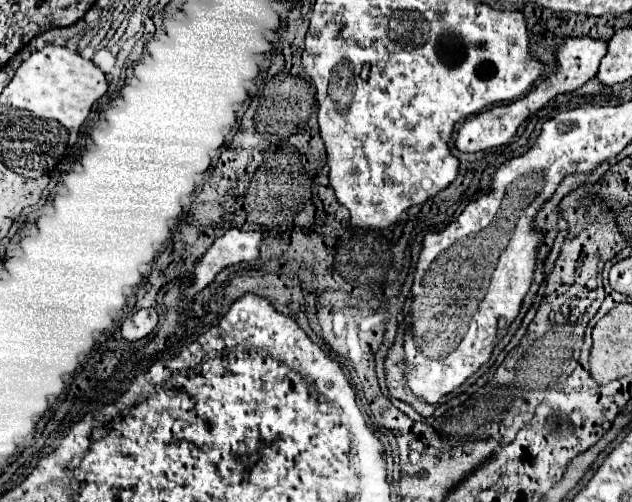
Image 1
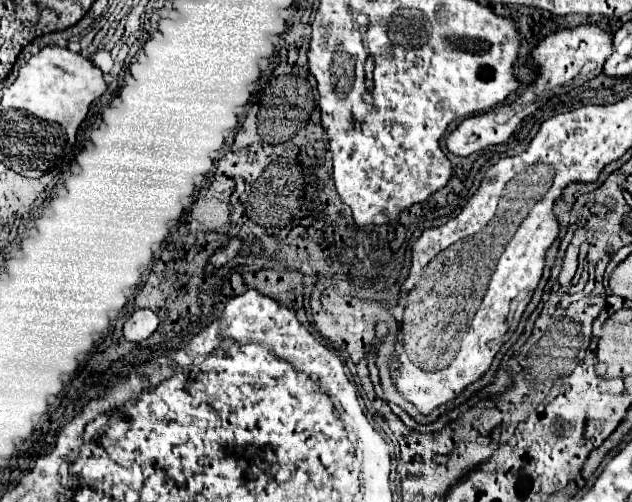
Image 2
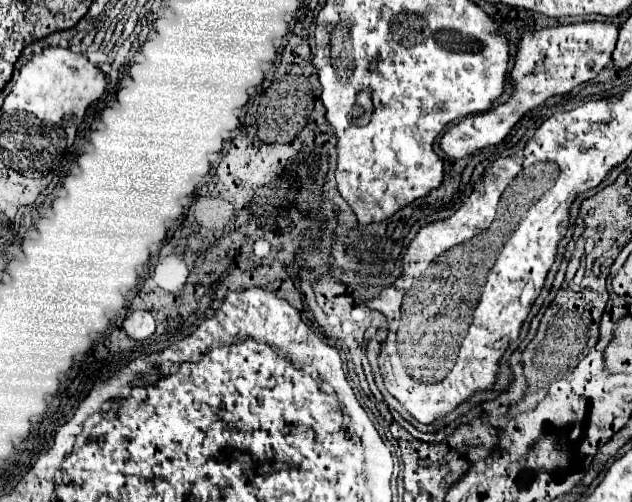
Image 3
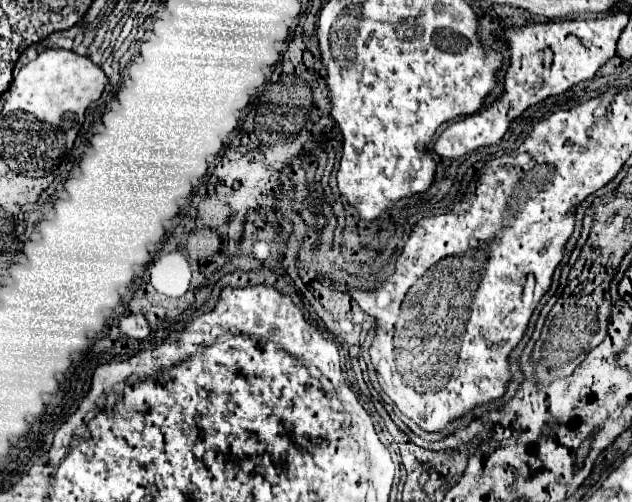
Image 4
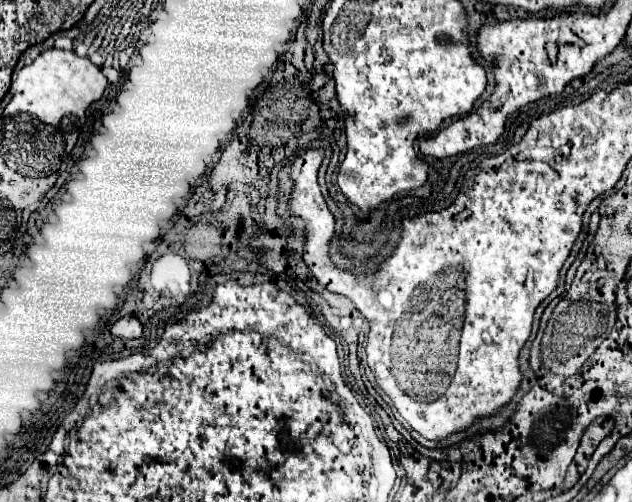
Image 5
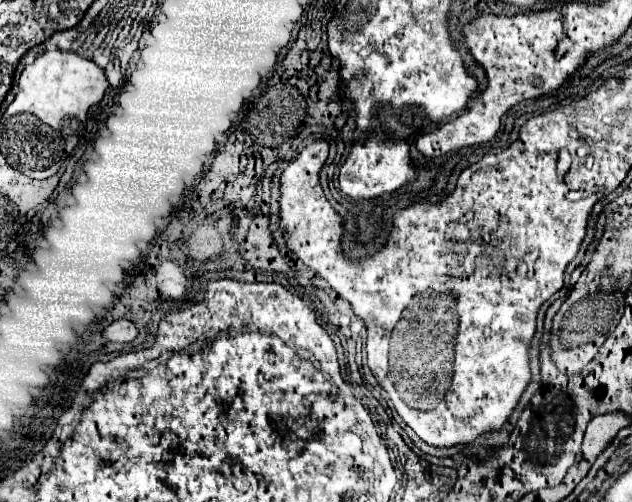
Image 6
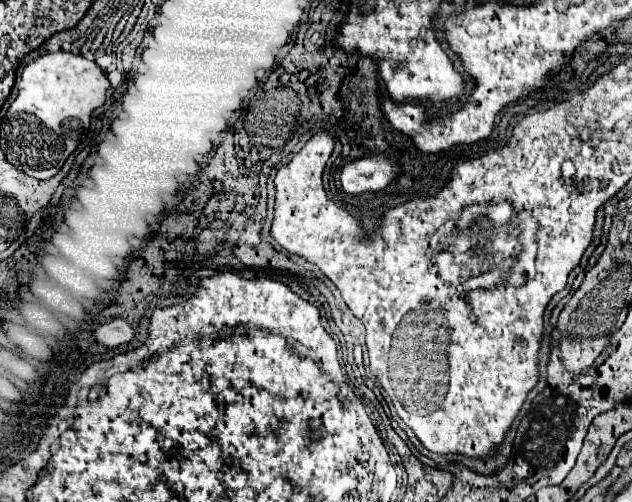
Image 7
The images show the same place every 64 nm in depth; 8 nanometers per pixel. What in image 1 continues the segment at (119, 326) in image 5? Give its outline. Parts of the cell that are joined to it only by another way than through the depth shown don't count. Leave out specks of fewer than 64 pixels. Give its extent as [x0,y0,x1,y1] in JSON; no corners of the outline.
[122,308,158,342]

